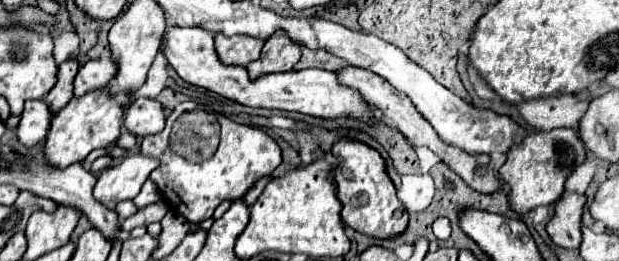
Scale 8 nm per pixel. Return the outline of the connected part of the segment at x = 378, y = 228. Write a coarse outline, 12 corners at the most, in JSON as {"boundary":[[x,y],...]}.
{"boundary":[[338,139],[334,179],[348,227],[400,235],[408,213],[382,155]]}

